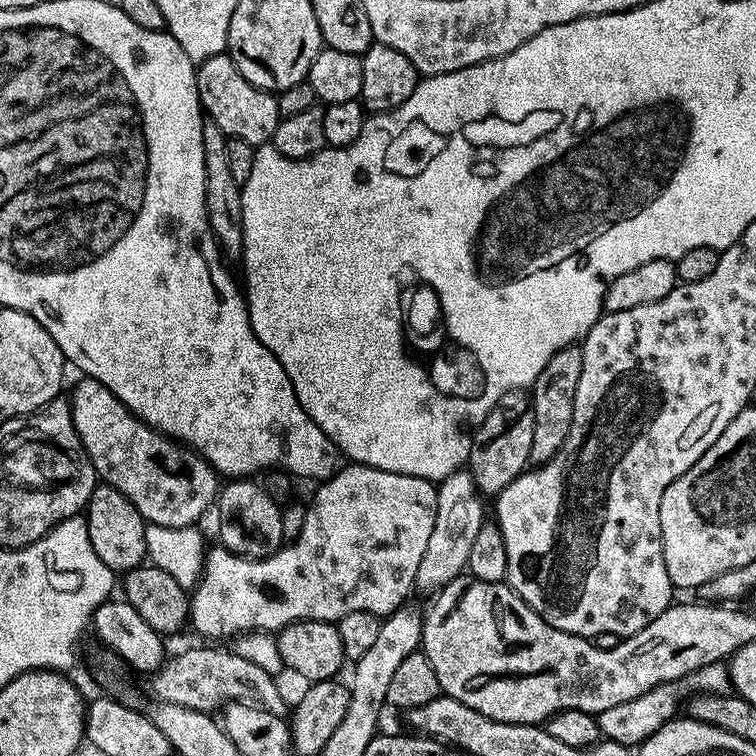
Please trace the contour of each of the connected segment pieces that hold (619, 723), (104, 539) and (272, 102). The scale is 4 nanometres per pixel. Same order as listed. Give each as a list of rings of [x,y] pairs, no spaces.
[[[722,662],[710,663],[692,672],[690,675],[674,683],[659,684],[654,690],[647,691],[630,702],[620,703],[618,706],[611,707],[610,710],[597,713],[597,720],[601,735],[607,739],[616,741],[619,744],[636,746],[643,743],[658,731],[666,721],[673,719],[679,712],[678,706],[685,701],[691,694],[714,693],[716,695],[727,695],[731,691],[731,671]]]
[[[97,483],[96,489],[88,499],[86,512],[90,517],[94,553],[98,554],[98,558],[112,572],[123,574],[141,567],[148,560],[148,551],[146,550],[148,524],[144,515],[134,506],[134,502],[130,502],[130,498],[126,498],[126,494],[122,494],[109,484]]]
[[[227,51],[214,58],[206,58],[204,63],[197,67],[196,85],[207,119],[214,121],[218,130],[222,130],[225,136],[250,142],[254,146],[271,141],[274,130],[278,130],[282,119],[276,96],[246,82],[246,78],[242,78],[242,70],[234,66]]]

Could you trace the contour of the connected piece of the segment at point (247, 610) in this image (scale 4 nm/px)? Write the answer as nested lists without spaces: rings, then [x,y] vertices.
[[[349,463],[341,467],[340,473],[323,481],[320,488],[312,496],[312,502],[305,510],[305,522],[301,533],[295,541],[285,543],[261,560],[249,560],[247,556],[236,556],[227,552],[222,546],[209,547],[204,557],[204,571],[200,573],[200,583],[196,585],[190,596],[190,624],[196,627],[200,636],[205,636],[208,642],[224,642],[228,635],[244,634],[247,632],[279,633],[281,628],[291,624],[293,620],[327,620],[339,622],[346,614],[354,614],[354,610],[366,610],[370,614],[387,618],[398,609],[405,607],[407,598],[416,588],[418,566],[422,562],[422,554],[426,554],[426,546],[430,543],[430,533],[434,531],[434,514],[436,513],[437,485],[430,480],[423,480],[417,476],[407,476],[397,472],[387,472],[371,468],[365,464]]]

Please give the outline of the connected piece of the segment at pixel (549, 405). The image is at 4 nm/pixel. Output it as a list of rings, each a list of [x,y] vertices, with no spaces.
[[[575,345],[556,352],[532,385],[531,400],[534,410],[534,433],[529,463],[543,466],[562,448],[574,416],[574,394],[582,372],[582,350]]]

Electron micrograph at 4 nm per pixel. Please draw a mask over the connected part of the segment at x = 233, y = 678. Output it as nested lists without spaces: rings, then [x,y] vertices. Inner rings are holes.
[[[204,646],[208,648],[188,648],[180,652],[176,657],[165,659],[164,665],[154,673],[151,673],[152,692],[155,699],[161,704],[173,704],[184,706],[198,712],[215,713],[223,709],[226,704],[254,704],[263,708],[265,712],[272,712],[275,716],[284,716],[284,696],[276,685],[277,677],[273,673],[262,670],[262,666],[254,666],[247,658],[239,656],[235,650],[224,649],[224,646]]]

